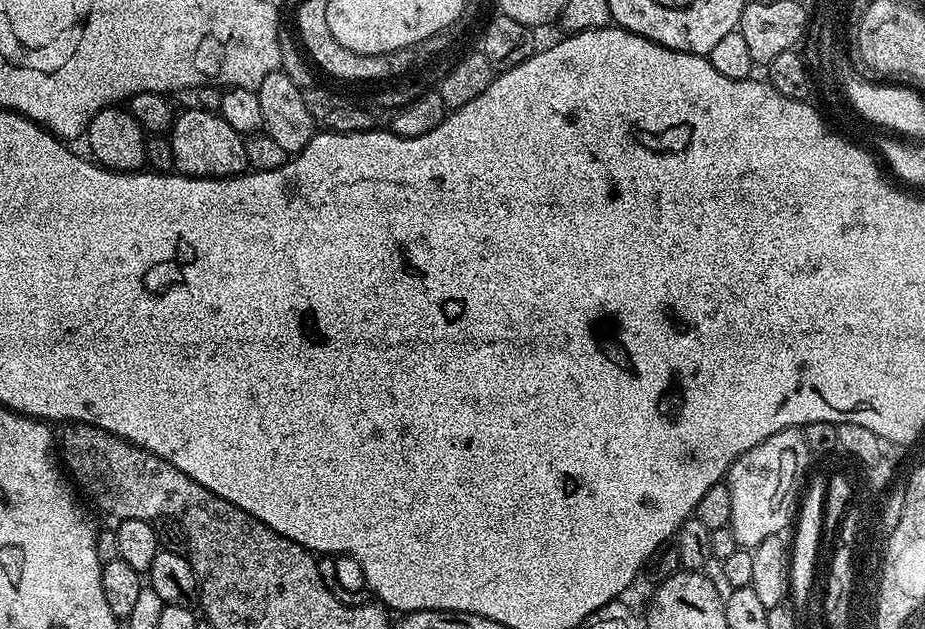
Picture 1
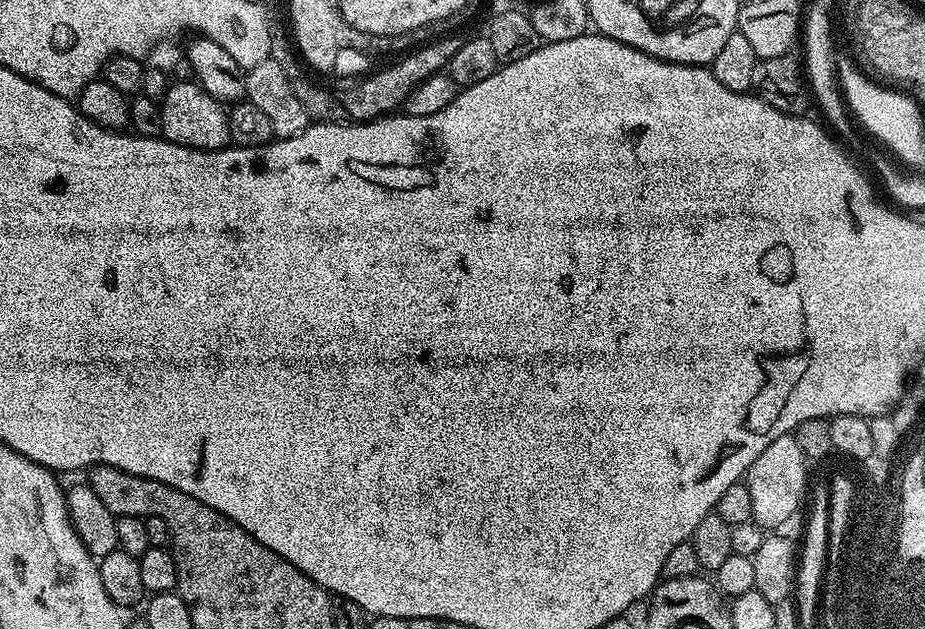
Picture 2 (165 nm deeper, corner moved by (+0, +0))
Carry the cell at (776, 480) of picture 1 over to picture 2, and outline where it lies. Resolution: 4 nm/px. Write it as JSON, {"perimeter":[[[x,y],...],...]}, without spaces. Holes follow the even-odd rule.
{"perimeter":[[[792,434],[774,438],[774,442],[770,442],[770,446],[766,446],[766,450],[758,454],[758,458],[754,458],[746,473],[746,485],[752,507],[751,519],[761,528],[779,529],[776,527],[786,523],[799,510],[800,503],[805,503],[806,489],[810,484],[807,466],[809,467],[806,457],[802,454],[795,435]]]}

